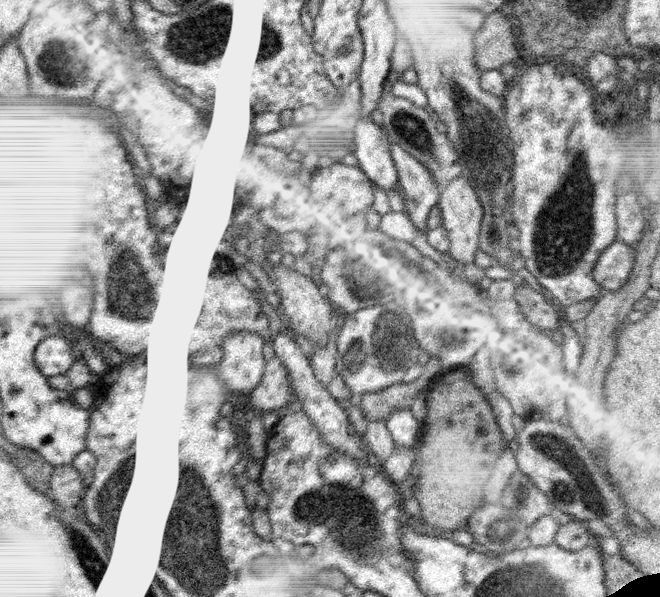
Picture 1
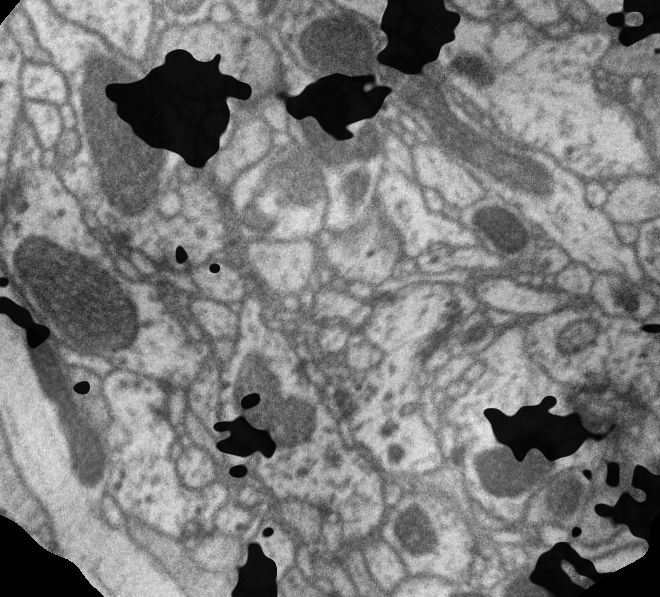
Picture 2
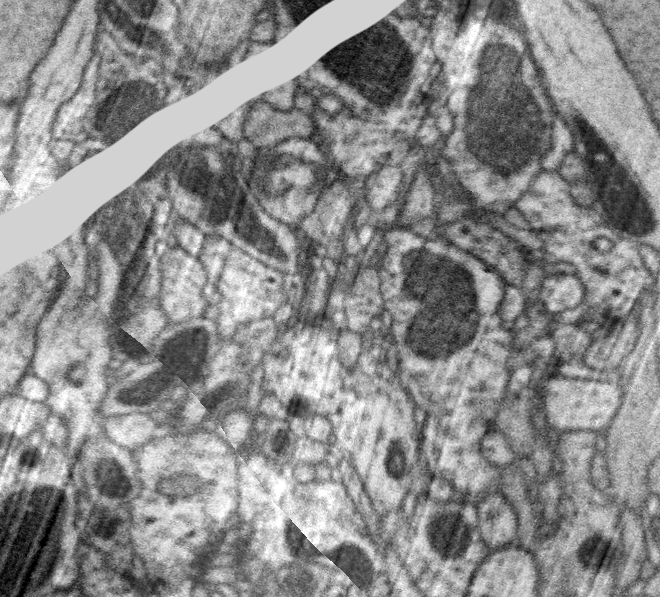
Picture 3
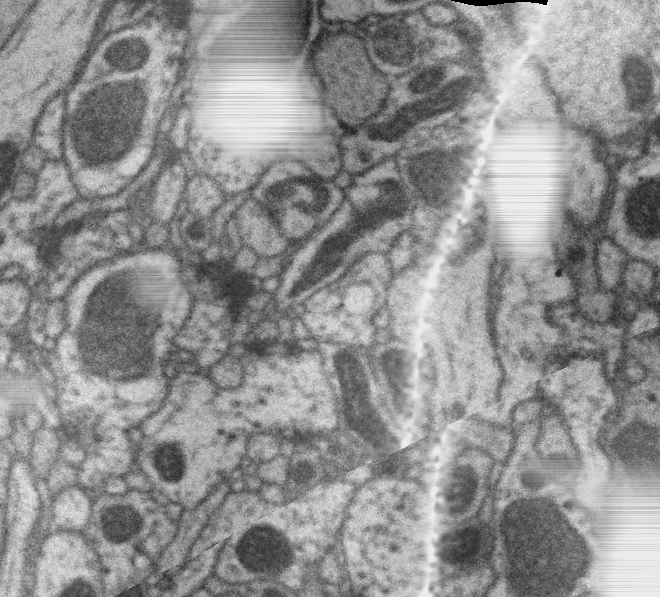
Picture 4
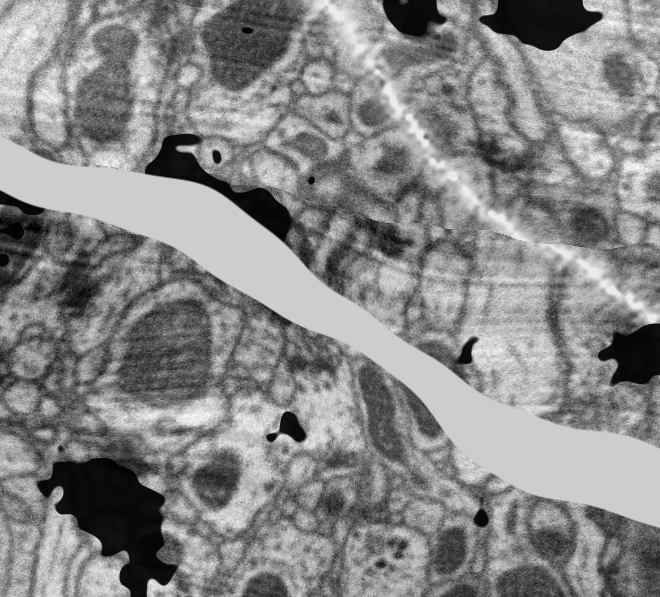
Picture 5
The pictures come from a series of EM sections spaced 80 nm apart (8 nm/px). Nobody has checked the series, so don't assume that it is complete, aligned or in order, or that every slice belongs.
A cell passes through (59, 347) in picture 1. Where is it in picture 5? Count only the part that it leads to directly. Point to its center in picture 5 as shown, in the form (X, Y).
(30, 360)

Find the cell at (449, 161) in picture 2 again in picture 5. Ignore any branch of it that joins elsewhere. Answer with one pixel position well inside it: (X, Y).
(443, 278)

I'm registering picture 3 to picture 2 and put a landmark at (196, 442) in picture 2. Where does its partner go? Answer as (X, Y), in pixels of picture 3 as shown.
(533, 273)

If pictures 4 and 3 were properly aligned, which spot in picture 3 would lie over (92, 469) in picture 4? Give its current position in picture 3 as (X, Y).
(471, 463)

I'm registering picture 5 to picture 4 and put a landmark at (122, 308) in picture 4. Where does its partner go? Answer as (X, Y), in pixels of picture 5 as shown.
(169, 337)

